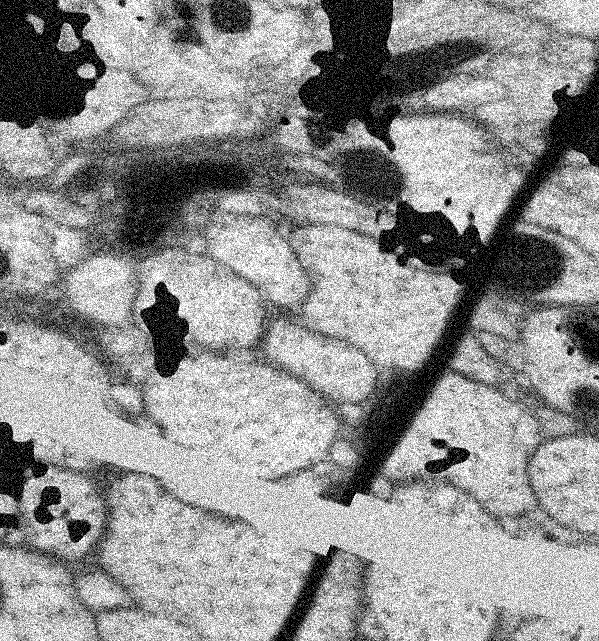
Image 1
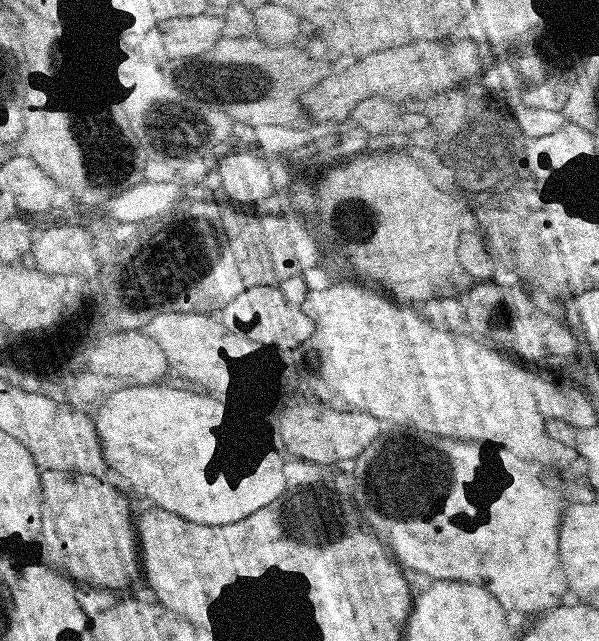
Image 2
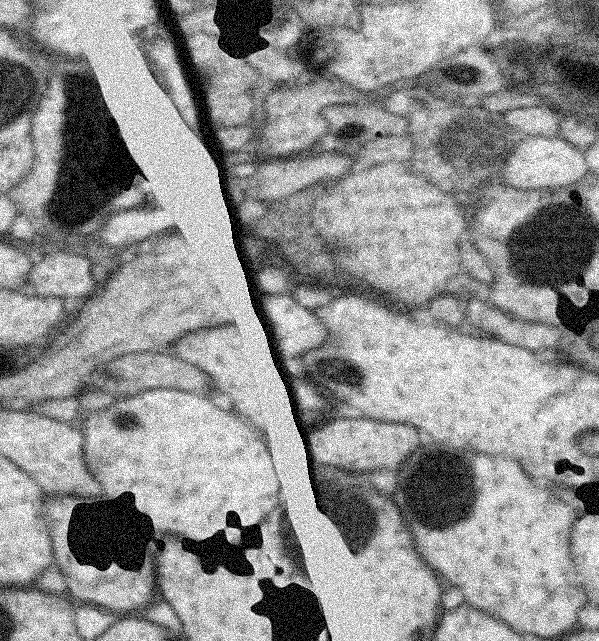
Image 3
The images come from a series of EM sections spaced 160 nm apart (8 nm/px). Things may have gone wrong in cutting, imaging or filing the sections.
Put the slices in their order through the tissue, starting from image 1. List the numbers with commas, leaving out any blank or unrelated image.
1, 2, 3

